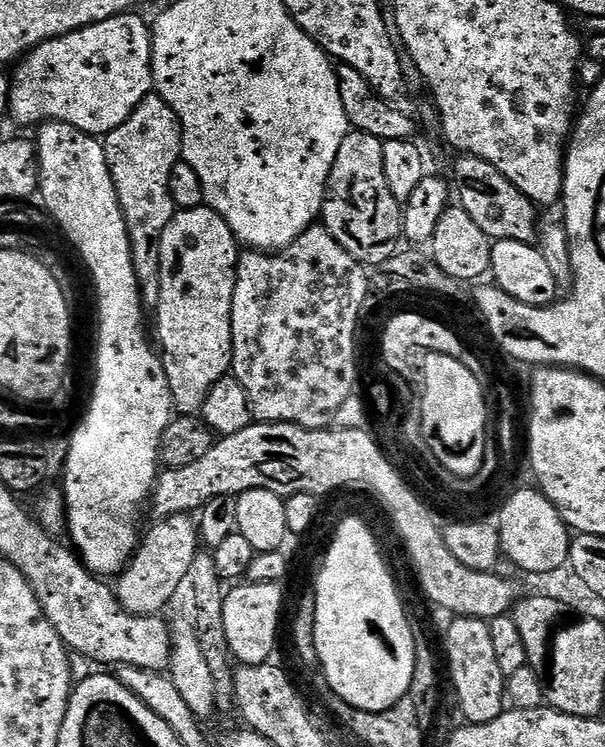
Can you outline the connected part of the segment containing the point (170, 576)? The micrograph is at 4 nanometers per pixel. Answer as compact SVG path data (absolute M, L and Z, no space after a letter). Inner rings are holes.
M191 515L159 519L149 532L147 529L143 533L135 556L115 581L114 591L120 605L130 614L160 616L164 612L163 608L175 598L176 591L185 587L190 566L201 548L198 524Z

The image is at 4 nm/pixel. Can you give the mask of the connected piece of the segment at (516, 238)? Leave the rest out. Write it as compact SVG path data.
M477 156L459 157L456 168L460 171L460 176L464 179L464 189L460 192L459 207L474 218L474 222L482 234L486 234L491 240L509 240L510 242L526 242L527 244L536 244L538 240L538 212L537 205L532 203L510 178L498 174L490 162L486 162Z

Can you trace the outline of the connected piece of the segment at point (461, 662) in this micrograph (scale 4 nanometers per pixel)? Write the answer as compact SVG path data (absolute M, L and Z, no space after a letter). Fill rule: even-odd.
M457 616L448 632L443 633L444 648L448 651L448 668L456 687L460 712L469 724L494 722L506 711L506 678L498 667L498 658L488 629L489 621L478 617Z

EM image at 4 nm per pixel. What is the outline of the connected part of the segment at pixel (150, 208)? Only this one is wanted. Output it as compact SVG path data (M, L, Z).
M150 94L136 107L134 114L130 114L130 118L118 126L118 130L102 140L130 238L140 295L148 306L156 305L160 297L162 234L166 234L166 226L170 226L172 217L178 211L171 198L170 176L174 166L182 160L180 147L183 133L174 110L163 98Z

